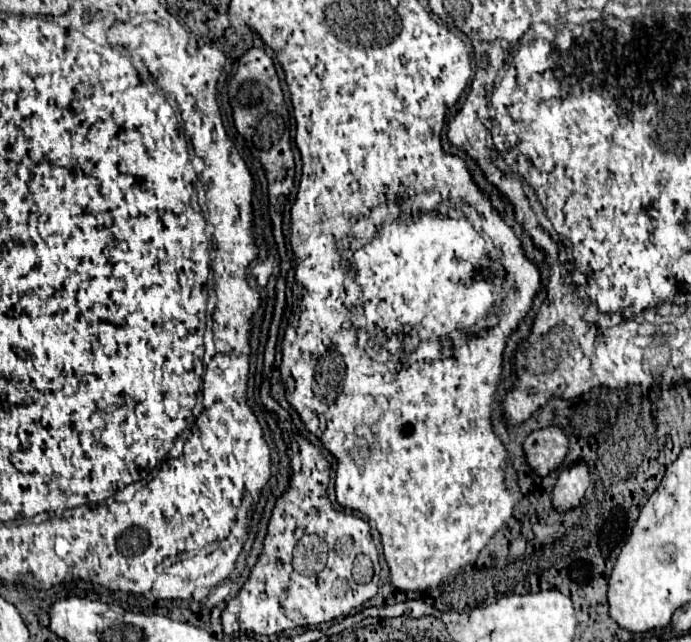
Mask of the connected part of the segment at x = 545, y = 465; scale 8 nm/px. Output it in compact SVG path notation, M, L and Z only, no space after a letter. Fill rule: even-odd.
M557 425L535 429L527 435L523 449L527 455L527 463L531 465L535 475L545 477L563 463L569 449L569 437Z

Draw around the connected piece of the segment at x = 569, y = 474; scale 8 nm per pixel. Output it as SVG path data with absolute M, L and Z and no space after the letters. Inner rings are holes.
M579 461L559 473L557 485L553 487L553 507L557 511L567 511L577 507L591 483L589 467L585 461Z

